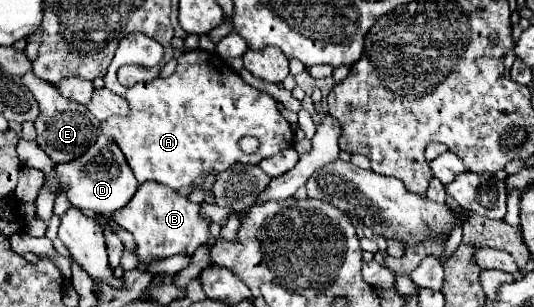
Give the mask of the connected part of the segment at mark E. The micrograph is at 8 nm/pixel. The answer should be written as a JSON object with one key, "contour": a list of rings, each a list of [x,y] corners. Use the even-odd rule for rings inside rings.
{"contour":[[[32,71],[22,77],[22,83],[32,91],[32,95],[40,105],[40,117],[34,123],[38,133],[36,143],[40,145],[40,149],[44,149],[56,163],[68,163],[84,155],[84,151],[92,143],[92,137],[94,137],[92,131],[98,129],[98,121],[90,121],[86,107],[80,103],[70,103],[68,99],[62,99],[62,95],[58,95],[58,89],[54,85],[38,79]]]}

